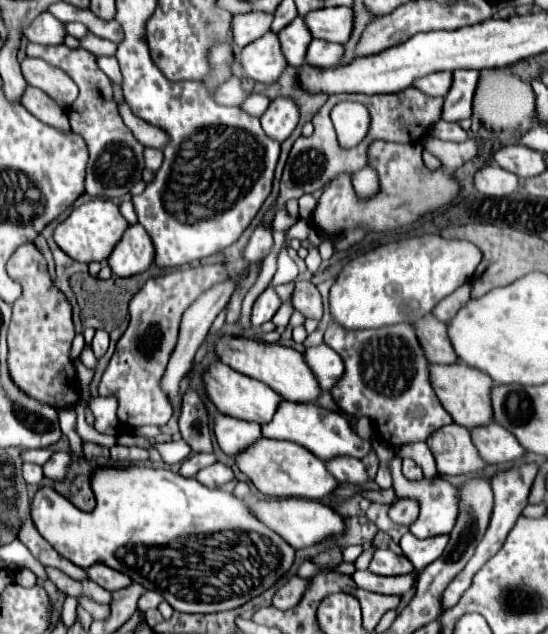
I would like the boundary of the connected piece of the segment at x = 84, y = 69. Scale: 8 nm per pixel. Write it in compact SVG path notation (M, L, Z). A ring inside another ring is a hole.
M27 43L27 57L37 57L63 69L79 87L77 101L69 107L69 121L73 133L81 135L89 147L89 163L85 189L93 197L101 199L117 199L127 195L131 185L141 179L143 171L143 145L133 137L133 133L125 127L117 105L113 101L113 89L109 77L97 67L95 55L85 49L69 49L65 45L35 45Z

